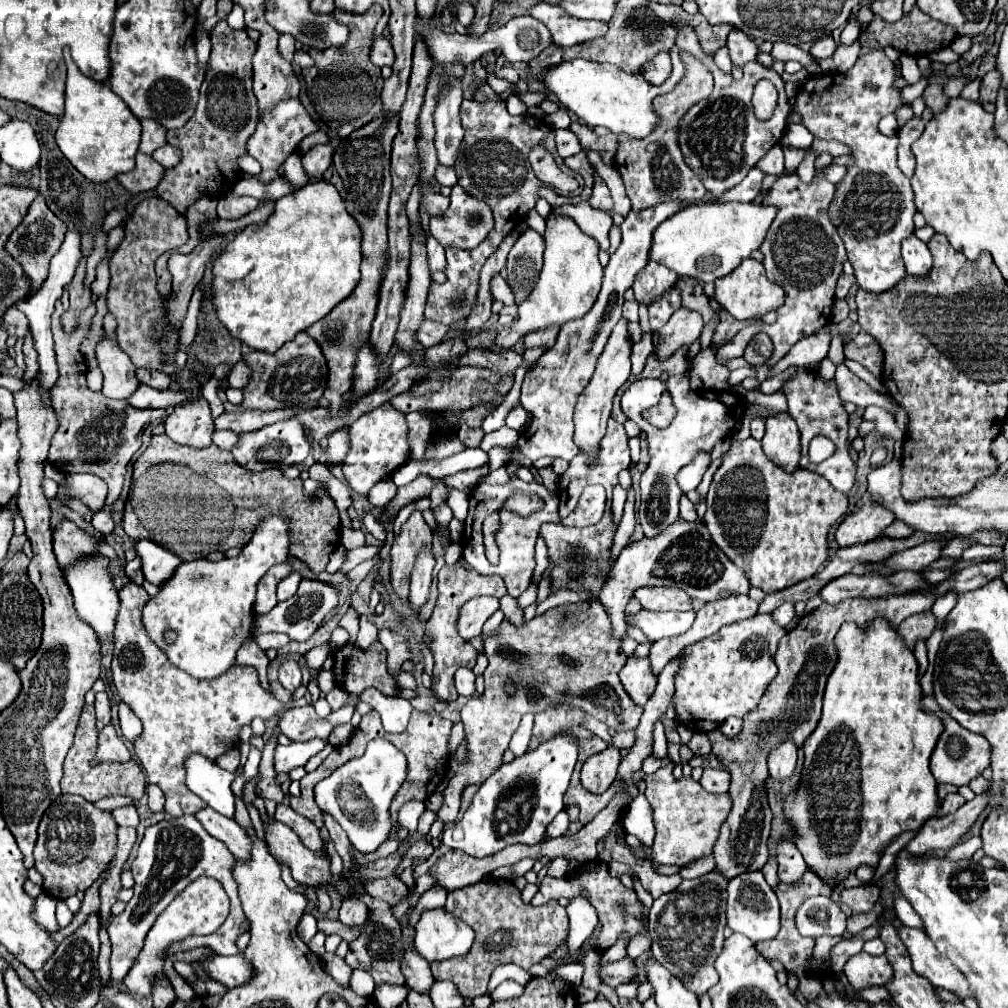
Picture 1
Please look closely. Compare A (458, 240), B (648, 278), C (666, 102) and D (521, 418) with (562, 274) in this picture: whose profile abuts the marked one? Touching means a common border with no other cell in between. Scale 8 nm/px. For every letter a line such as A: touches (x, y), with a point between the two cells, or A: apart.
A: apart
B: apart
C: apart
D: apart

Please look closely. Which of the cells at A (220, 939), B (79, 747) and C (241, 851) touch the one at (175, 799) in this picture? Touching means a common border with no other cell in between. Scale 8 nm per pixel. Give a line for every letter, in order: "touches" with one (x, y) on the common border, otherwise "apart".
A: touches (182, 815)
B: touches (142, 770)
C: touches (199, 810)

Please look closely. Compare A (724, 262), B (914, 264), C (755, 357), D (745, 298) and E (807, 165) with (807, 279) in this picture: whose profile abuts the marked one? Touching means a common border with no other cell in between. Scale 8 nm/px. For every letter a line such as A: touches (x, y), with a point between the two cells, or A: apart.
A: touches (771, 222)
B: apart
C: touches (755, 335)
D: touches (775, 283)
E: touches (804, 181)

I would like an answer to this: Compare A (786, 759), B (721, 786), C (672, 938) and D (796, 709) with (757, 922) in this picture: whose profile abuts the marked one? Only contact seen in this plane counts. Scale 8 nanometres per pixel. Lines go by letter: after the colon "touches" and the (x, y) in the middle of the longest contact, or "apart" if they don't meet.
A: apart
B: apart
C: touches (725, 903)
D: touches (744, 871)

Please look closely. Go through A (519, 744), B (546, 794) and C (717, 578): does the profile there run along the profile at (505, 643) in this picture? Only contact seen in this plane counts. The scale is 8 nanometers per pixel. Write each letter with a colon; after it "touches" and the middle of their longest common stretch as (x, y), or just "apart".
A: touches (518, 725)
B: touches (491, 774)
C: touches (608, 620)

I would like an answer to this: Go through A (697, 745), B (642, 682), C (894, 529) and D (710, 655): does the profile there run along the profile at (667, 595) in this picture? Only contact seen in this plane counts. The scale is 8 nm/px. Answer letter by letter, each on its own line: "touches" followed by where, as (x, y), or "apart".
A: apart
B: apart
C: apart
D: apart

